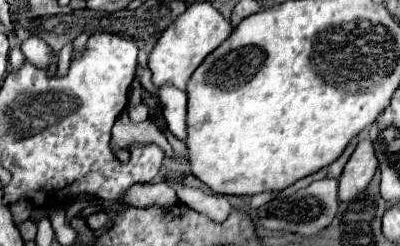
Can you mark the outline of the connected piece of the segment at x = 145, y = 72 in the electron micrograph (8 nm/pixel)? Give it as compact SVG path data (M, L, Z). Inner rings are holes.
M137 66L137 76L139 76L139 82L141 82L141 86L145 88L145 90L149 90L149 92L157 92L157 88L153 86L153 82L151 82L151 70L147 68L147 66Z

